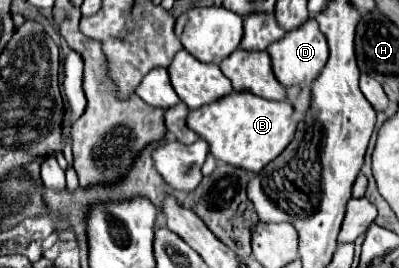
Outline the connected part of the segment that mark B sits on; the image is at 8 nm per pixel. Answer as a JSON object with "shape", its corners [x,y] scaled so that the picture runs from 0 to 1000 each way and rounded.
{"shape":[[[576,343],[556,373],[476,410],[466,463],[521,530],[541,597],[632,642],[652,642],[672,604],[682,604],[722,545],[742,485],[737,403],[727,381],[687,381],[627,343]]]}

